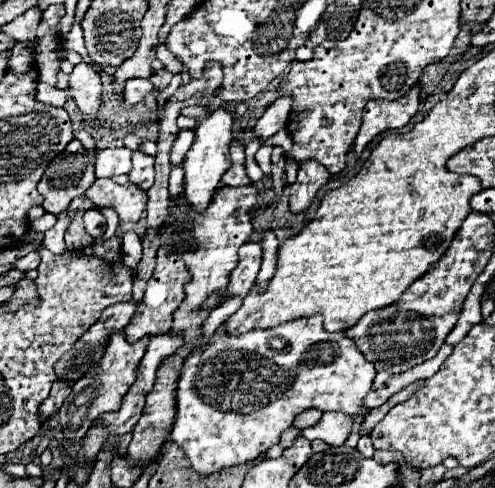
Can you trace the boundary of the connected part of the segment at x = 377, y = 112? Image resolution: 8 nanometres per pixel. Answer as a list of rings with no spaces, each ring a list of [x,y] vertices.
[[[419,83],[411,87],[403,97],[395,101],[385,101],[385,99],[373,99],[365,107],[363,123],[359,129],[359,135],[355,139],[355,151],[361,155],[363,147],[379,133],[387,129],[397,129],[409,123],[409,119],[417,113],[421,103],[421,87]]]

